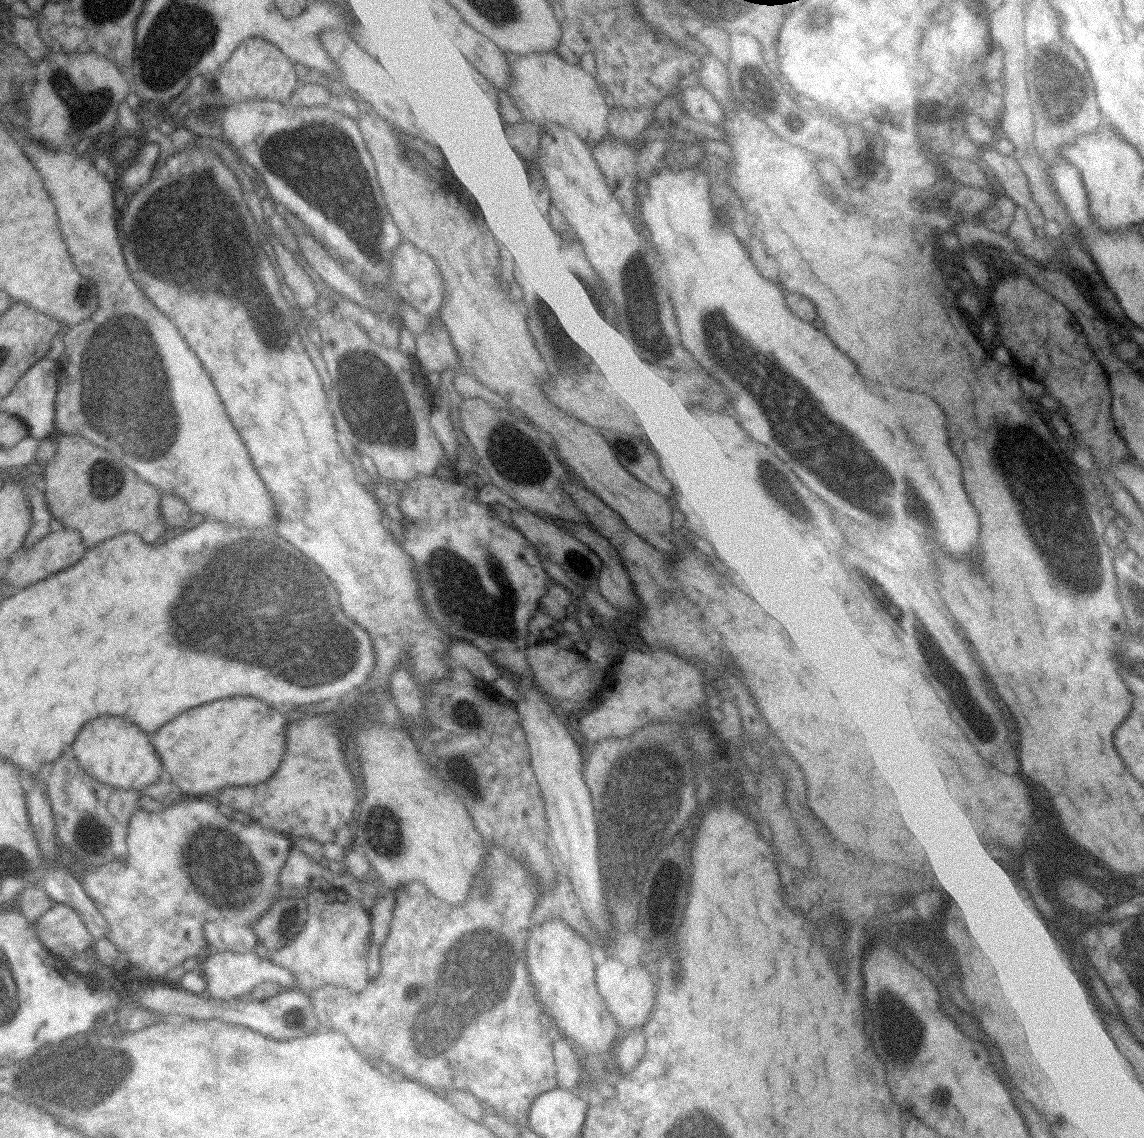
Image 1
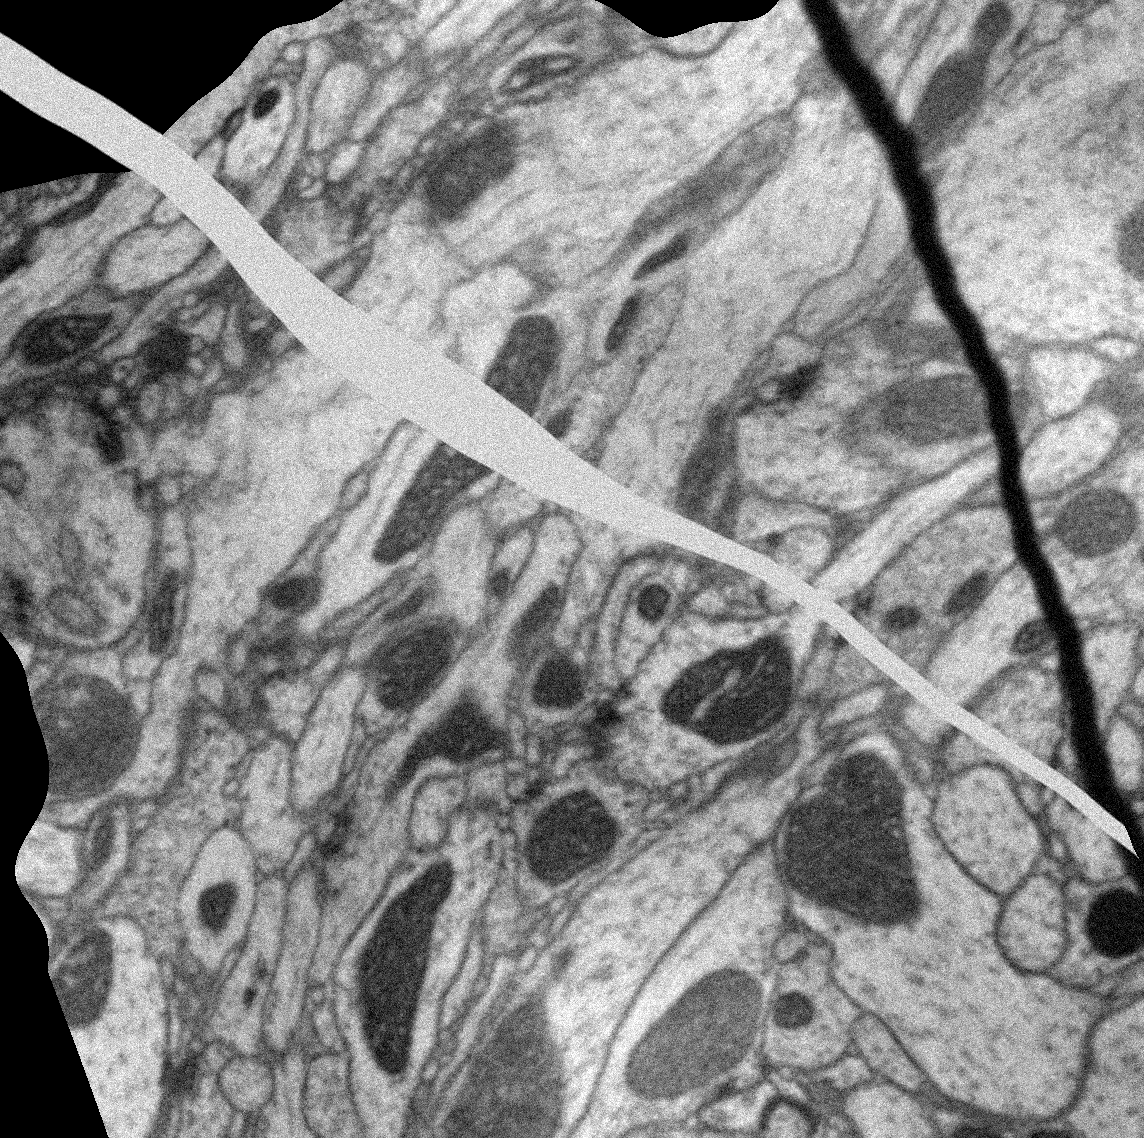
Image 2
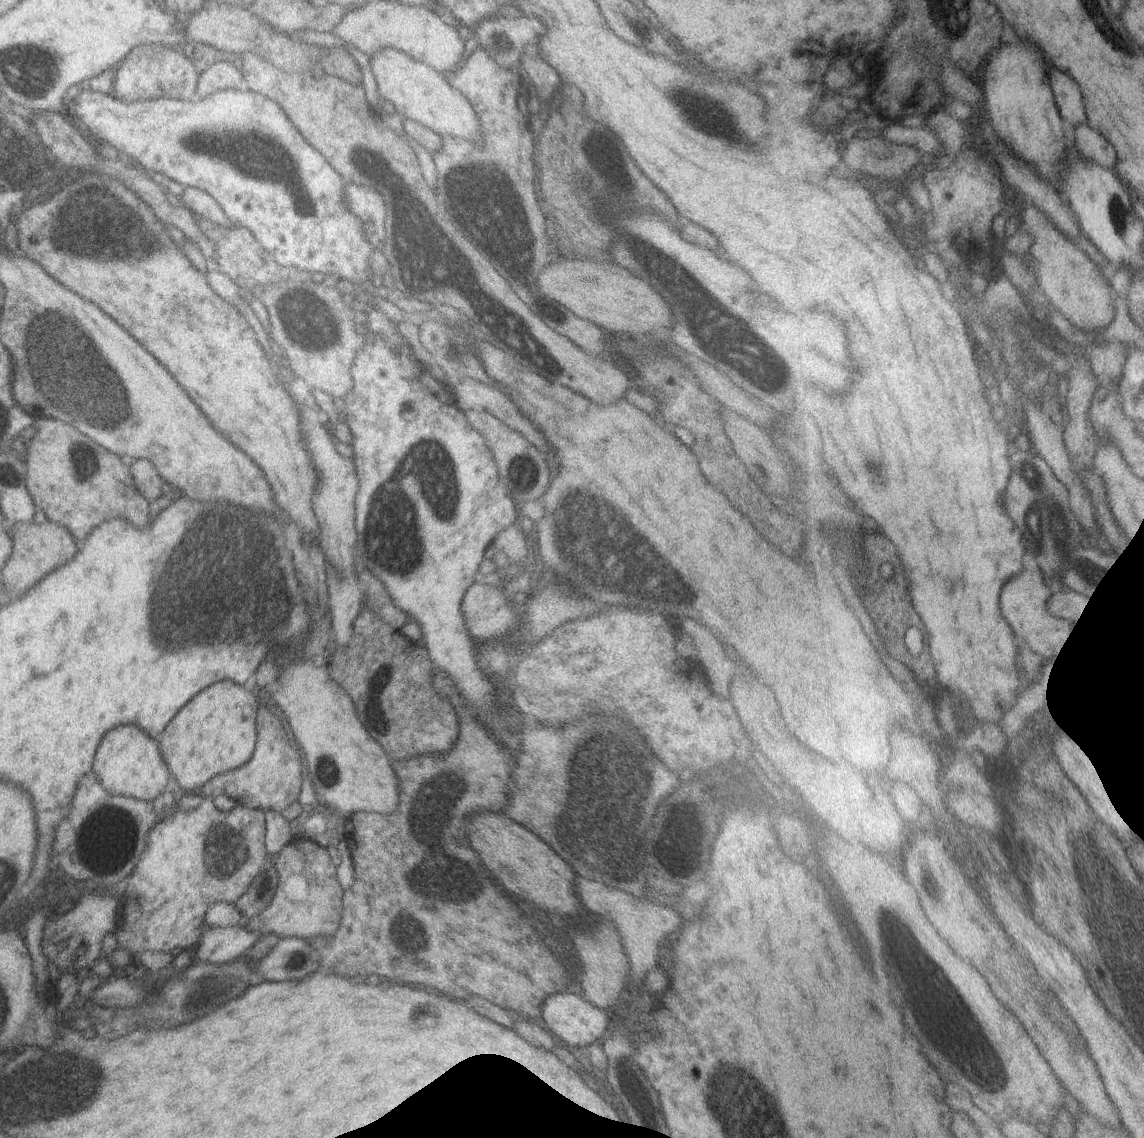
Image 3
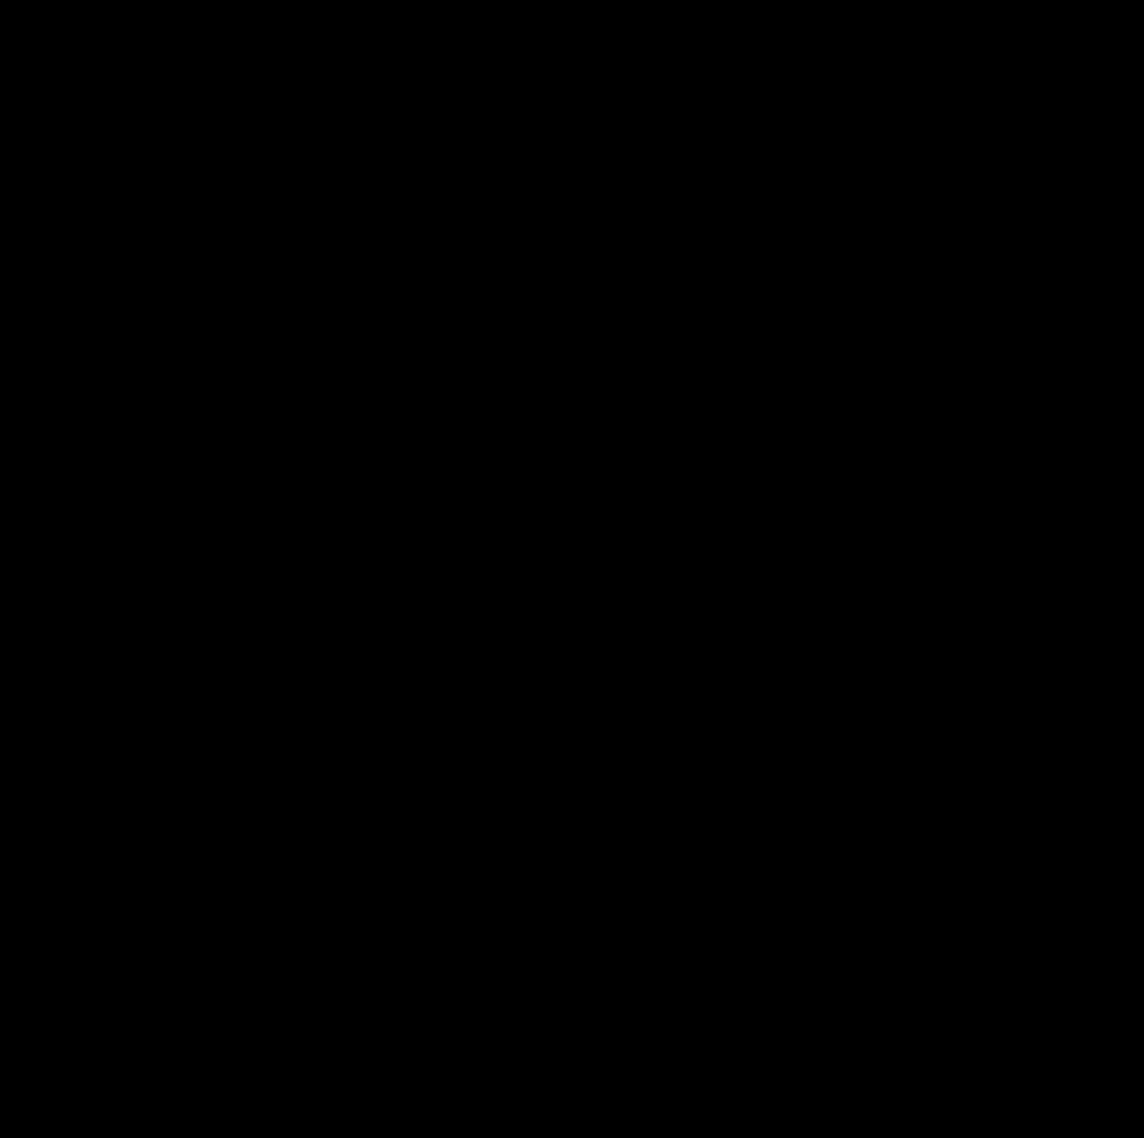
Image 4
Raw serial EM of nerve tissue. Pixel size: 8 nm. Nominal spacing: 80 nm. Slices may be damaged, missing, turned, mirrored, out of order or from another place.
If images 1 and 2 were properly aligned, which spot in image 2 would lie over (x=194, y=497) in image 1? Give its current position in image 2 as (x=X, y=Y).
(x=770, y=934)

